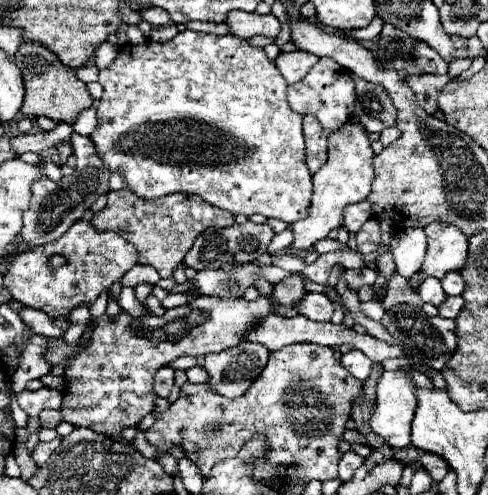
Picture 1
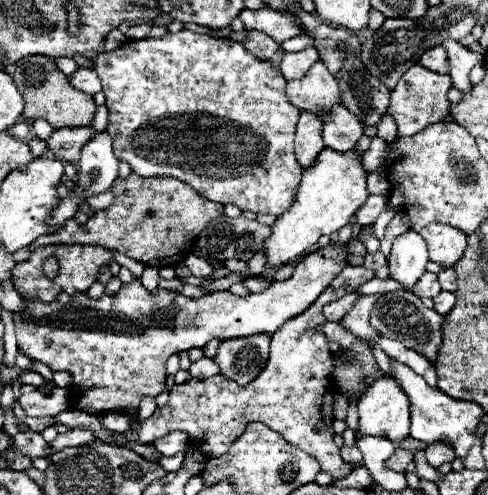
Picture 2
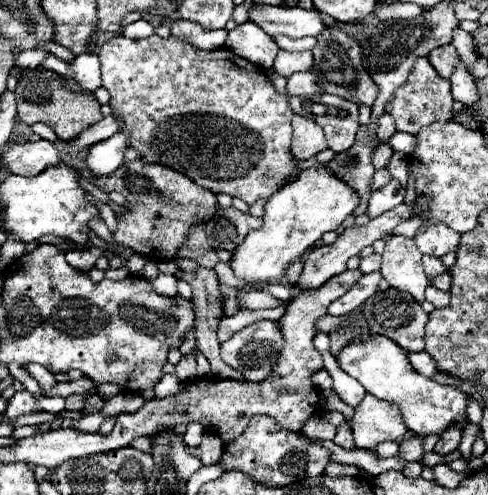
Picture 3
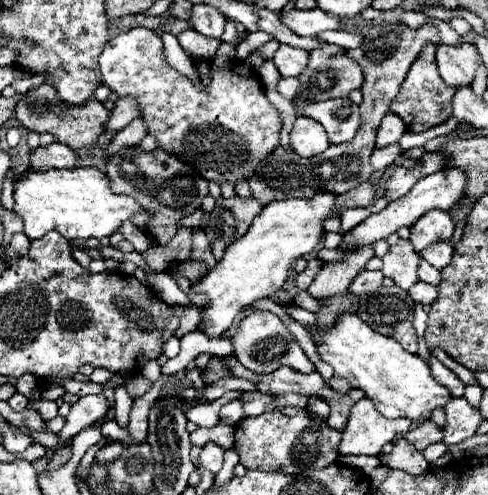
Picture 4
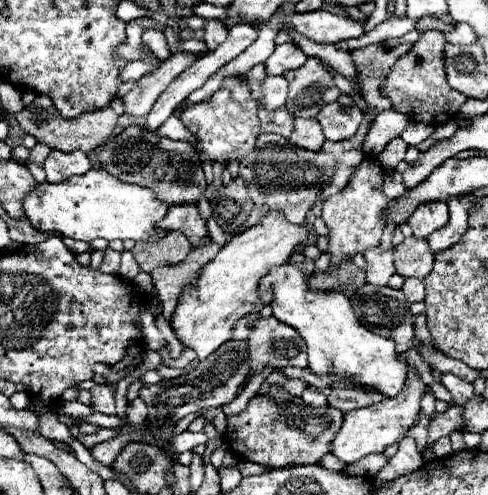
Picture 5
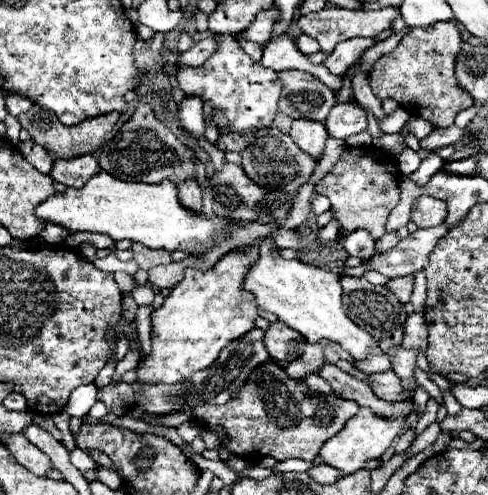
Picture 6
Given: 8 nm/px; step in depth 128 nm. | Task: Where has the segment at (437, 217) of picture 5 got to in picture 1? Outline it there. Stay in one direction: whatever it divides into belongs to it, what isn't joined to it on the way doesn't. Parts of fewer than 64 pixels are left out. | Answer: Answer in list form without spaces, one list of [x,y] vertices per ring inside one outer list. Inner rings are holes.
[[[432,222],[424,228],[428,236],[428,252],[422,264],[422,272],[410,278],[410,288],[416,290],[426,276],[442,278],[446,272],[462,270],[468,254],[468,236],[454,224]]]

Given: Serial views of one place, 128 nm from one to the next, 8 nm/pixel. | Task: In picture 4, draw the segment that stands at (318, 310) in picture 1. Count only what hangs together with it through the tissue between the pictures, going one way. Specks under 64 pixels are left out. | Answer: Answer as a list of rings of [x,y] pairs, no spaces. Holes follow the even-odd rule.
[[[362,270],[362,274],[356,276],[350,290],[354,294],[372,294],[382,286],[382,280],[384,280],[384,274],[380,270]],[[306,290],[300,291],[293,301],[301,308],[316,313],[319,310],[319,302],[314,299]]]

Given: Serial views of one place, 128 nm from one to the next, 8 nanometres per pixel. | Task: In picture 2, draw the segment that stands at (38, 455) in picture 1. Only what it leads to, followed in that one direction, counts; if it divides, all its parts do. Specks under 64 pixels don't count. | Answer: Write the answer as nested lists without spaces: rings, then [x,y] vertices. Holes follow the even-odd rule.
[[[72,428],[72,430],[64,432],[64,434],[58,434],[58,436],[54,438],[52,446],[54,446],[54,448],[68,448],[68,446],[88,444],[88,442],[92,442],[92,440],[96,440],[96,436],[94,436],[92,430],[88,430],[88,428]]]

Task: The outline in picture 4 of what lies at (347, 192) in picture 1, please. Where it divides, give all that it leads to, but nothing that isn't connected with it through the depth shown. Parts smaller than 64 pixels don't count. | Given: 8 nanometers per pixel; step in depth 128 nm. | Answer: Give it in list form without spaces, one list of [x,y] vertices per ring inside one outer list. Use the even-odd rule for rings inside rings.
[[[324,192],[316,194],[310,200],[288,198],[264,206],[248,232],[234,244],[230,244],[222,260],[218,260],[208,276],[204,276],[204,280],[200,280],[196,288],[192,288],[196,294],[208,296],[208,304],[202,308],[204,318],[198,324],[198,332],[206,334],[208,338],[218,338],[232,326],[236,314],[242,308],[256,300],[274,296],[288,278],[290,264],[296,258],[316,250],[320,236],[324,234],[322,220],[330,216],[334,198],[334,194]]]

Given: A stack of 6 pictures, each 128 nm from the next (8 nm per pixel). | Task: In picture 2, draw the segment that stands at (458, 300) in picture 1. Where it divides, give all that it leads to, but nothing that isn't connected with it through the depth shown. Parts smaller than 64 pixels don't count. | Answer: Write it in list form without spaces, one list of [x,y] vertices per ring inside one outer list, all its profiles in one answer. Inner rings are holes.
[[[440,292],[440,294],[434,296],[432,300],[434,300],[434,310],[436,310],[438,314],[442,314],[442,316],[444,316],[448,310],[452,310],[452,306],[454,306],[454,302],[456,302],[456,298],[454,298],[452,292]]]

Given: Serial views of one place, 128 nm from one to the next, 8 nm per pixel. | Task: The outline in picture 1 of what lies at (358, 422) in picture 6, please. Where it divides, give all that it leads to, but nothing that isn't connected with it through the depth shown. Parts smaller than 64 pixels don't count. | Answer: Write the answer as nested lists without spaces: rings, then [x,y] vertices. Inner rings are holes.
[[[384,370],[384,374],[378,380],[376,386],[376,402],[370,414],[370,428],[382,436],[392,448],[406,448],[410,446],[410,422],[416,410],[416,398],[414,398],[414,390],[416,386],[410,382],[410,374],[404,372],[388,372]]]

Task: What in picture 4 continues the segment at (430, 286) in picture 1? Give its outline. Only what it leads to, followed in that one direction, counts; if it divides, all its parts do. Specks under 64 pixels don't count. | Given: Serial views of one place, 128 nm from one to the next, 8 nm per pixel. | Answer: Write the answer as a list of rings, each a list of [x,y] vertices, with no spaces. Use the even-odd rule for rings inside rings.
[[[440,240],[424,250],[424,260],[428,260],[434,268],[442,270],[444,266],[450,264],[452,254],[454,254],[454,244],[450,240]]]

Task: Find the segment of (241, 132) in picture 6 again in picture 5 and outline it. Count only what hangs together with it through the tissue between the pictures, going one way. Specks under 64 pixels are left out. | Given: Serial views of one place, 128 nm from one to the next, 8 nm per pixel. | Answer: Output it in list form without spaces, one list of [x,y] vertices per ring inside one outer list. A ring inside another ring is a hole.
[[[206,20],[204,26],[204,42],[208,46],[208,52],[214,52],[228,36],[228,30],[222,24],[216,24],[216,20]],[[246,74],[226,76],[222,80],[222,88],[226,88],[230,92],[234,102],[248,102],[248,100],[252,100],[252,88],[250,88],[250,82],[248,82]],[[266,76],[260,82],[260,88],[262,88],[262,98],[256,100],[260,108],[276,110],[284,106],[288,94],[288,82],[284,80],[284,76]]]

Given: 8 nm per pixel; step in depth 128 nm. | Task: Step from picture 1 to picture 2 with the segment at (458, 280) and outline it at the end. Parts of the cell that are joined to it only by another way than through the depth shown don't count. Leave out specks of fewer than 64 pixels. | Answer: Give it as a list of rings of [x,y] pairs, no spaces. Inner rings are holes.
[[[446,268],[444,272],[438,274],[438,282],[440,282],[442,290],[454,292],[454,290],[456,290],[456,272],[454,272],[452,268]]]

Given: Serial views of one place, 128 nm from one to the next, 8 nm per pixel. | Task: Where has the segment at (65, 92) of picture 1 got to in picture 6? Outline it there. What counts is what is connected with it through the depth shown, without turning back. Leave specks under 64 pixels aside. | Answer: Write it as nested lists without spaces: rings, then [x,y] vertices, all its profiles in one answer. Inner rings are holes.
[[[32,106],[28,112],[20,114],[18,120],[22,124],[22,128],[26,128],[32,136],[32,140],[36,140],[38,144],[42,144],[48,152],[48,156],[52,160],[68,160],[72,156],[82,156],[82,154],[88,154],[88,152],[94,152],[100,148],[100,144],[104,142],[104,136],[112,130],[112,126],[116,124],[118,120],[118,112],[112,112],[112,114],[102,114],[102,116],[96,116],[96,118],[88,118],[76,126],[64,126],[60,124],[60,120],[56,120],[56,114],[54,112],[48,112],[40,106]]]

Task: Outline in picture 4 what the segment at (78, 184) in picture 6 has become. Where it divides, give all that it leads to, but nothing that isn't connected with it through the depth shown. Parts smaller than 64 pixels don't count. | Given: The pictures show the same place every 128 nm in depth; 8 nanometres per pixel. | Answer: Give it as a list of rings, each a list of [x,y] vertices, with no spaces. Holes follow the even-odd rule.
[[[50,144],[48,148],[38,148],[30,152],[30,164],[36,172],[48,172],[52,168],[78,168],[78,156],[64,144]]]

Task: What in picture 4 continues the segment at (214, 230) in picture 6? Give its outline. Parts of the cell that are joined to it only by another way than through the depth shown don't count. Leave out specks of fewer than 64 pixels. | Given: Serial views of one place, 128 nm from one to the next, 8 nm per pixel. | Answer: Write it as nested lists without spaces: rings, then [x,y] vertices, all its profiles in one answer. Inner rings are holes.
[[[96,168],[24,172],[16,182],[14,200],[14,212],[24,218],[24,232],[30,240],[42,238],[50,230],[58,230],[66,240],[102,240],[120,232],[122,222],[144,212],[132,196],[114,194],[110,178]]]

